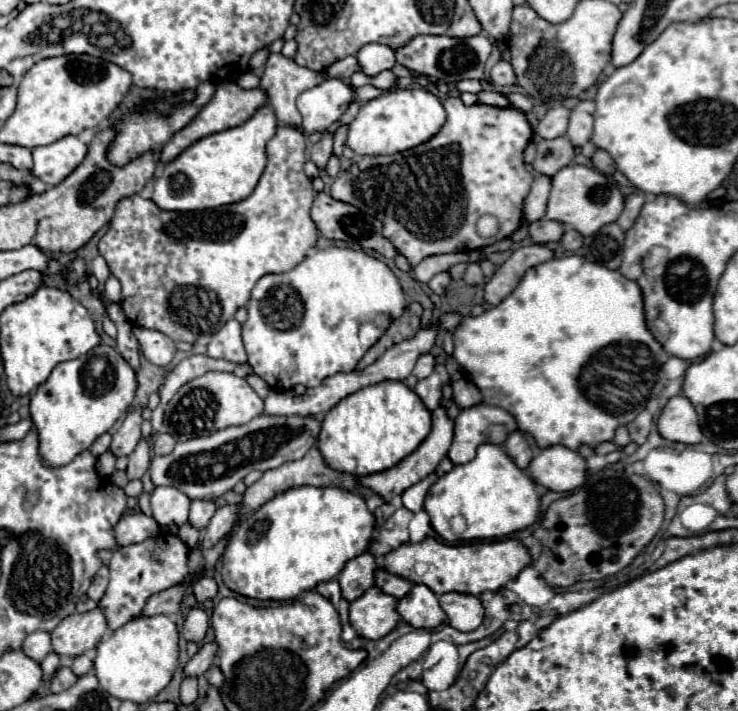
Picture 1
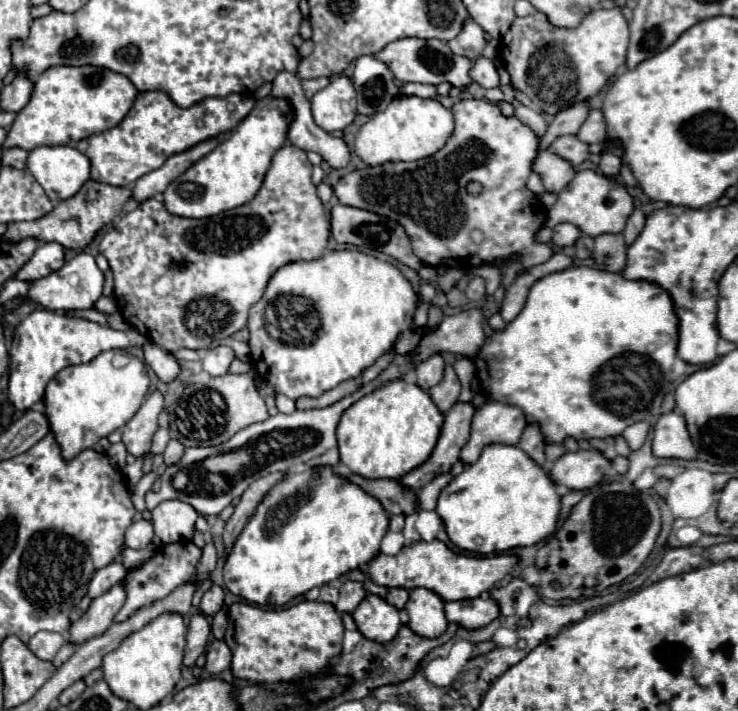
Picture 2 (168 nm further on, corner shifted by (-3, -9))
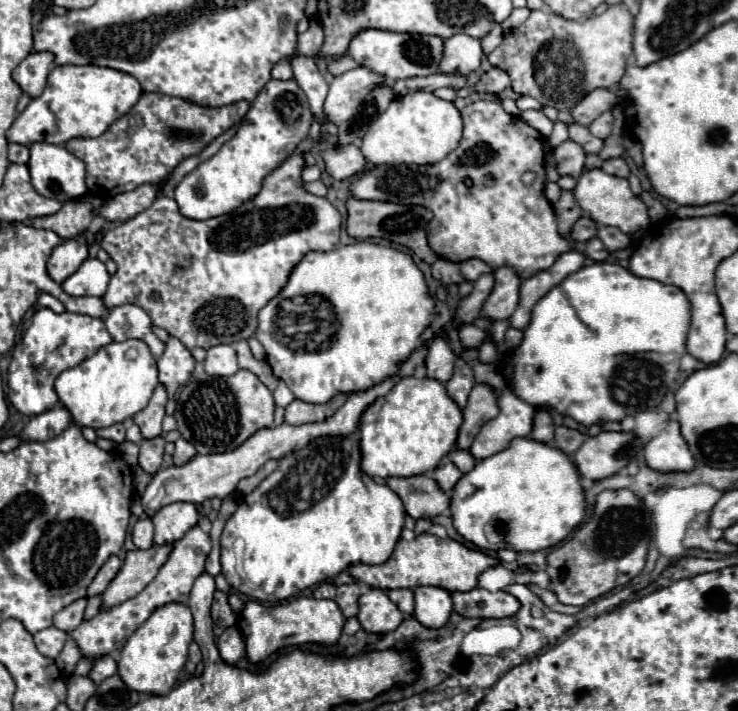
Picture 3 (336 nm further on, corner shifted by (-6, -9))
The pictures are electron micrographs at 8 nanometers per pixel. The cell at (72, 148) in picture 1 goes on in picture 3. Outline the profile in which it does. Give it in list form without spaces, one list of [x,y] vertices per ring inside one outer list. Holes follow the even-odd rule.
[[[38,142],[30,146],[30,178],[32,186],[36,188],[38,194],[58,200],[58,202],[68,202],[72,198],[84,196],[86,194],[86,168],[80,158],[70,154],[64,146],[58,144],[48,144],[48,142]]]

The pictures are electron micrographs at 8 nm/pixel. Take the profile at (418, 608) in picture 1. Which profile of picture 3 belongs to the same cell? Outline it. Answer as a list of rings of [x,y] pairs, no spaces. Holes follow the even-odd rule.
[[[418,586],[414,588],[414,618],[426,628],[446,626],[452,614],[450,592],[436,586]]]

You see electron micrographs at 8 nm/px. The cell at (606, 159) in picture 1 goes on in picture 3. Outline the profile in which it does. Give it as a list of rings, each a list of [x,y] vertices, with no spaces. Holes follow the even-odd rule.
[[[612,158],[612,160],[606,160],[602,164],[602,170],[606,174],[614,174],[614,176],[622,176],[622,178],[628,178],[630,170],[628,170],[628,164],[622,160],[622,158]]]

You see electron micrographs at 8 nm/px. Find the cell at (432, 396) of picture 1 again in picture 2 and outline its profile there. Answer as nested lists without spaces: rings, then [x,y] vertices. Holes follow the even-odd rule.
[[[445,366],[443,380],[429,390],[433,402],[439,406],[441,412],[447,412],[459,400],[459,392],[461,392],[461,382],[459,382],[453,366]]]

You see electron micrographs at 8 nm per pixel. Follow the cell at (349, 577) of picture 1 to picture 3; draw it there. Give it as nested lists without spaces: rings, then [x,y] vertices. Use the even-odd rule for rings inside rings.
[[[358,584],[336,586],[336,604],[340,606],[340,610],[346,618],[358,614],[358,598],[360,598]]]

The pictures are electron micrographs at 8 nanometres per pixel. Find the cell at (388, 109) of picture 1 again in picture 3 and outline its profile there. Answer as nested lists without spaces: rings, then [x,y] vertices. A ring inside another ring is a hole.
[[[412,92],[398,96],[388,110],[378,116],[362,138],[362,154],[372,164],[434,164],[440,162],[462,138],[460,112],[452,102],[436,98],[432,92]]]

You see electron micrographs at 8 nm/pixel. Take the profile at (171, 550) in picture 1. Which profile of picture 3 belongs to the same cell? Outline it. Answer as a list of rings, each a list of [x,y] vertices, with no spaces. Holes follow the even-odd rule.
[[[194,526],[194,530],[188,530],[178,542],[174,542],[168,560],[162,564],[156,578],[138,596],[122,602],[120,606],[112,608],[110,612],[96,614],[92,620],[82,622],[82,626],[78,626],[78,630],[70,632],[74,642],[78,642],[78,648],[82,650],[82,654],[84,656],[110,654],[112,650],[120,648],[126,642],[126,638],[132,636],[132,632],[150,618],[150,614],[154,610],[158,610],[170,602],[186,604],[194,580],[198,578],[198,574],[204,572],[204,562],[206,562],[210,550],[212,550],[212,540],[208,534],[204,534],[200,530],[200,526]]]

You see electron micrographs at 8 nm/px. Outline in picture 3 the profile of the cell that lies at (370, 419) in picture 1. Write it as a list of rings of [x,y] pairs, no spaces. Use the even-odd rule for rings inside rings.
[[[400,378],[382,398],[376,398],[360,416],[360,468],[368,476],[414,476],[432,472],[456,444],[462,412],[446,394],[444,384],[432,378]]]

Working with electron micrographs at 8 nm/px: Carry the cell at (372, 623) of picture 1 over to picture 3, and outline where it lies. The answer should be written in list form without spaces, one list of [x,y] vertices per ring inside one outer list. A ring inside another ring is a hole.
[[[374,588],[360,596],[358,620],[366,632],[390,634],[402,624],[404,614],[398,610],[398,606],[394,606],[394,602],[390,602],[384,590]]]

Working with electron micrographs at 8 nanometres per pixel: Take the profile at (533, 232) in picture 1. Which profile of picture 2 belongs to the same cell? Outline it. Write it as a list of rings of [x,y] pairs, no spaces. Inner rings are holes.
[[[559,224],[553,228],[553,244],[559,248],[573,246],[579,236],[581,236],[581,230],[573,224]]]

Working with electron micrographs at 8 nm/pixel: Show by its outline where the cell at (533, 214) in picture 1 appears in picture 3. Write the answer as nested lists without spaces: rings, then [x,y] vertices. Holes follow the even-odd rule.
[[[562,142],[554,152],[554,162],[556,162],[556,170],[560,176],[570,176],[570,178],[578,178],[584,170],[584,160],[586,154],[584,150],[576,144],[576,142]]]

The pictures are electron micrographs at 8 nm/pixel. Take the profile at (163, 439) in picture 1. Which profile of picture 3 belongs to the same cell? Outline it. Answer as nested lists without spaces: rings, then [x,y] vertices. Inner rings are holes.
[[[180,438],[180,440],[176,440],[176,450],[174,450],[174,454],[172,454],[172,458],[174,458],[174,464],[176,466],[182,466],[182,464],[186,464],[194,454],[196,454],[196,448],[190,444],[190,442],[186,442],[184,438]]]

